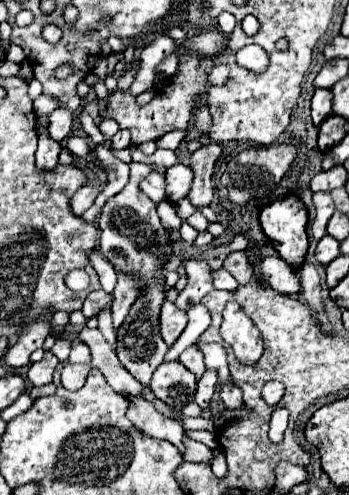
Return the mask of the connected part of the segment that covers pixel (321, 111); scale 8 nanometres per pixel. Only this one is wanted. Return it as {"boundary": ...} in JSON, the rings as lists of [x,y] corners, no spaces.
{"boundary":[[[318,88],[312,98],[312,120],[316,126],[320,126],[332,112],[332,92]]]}

